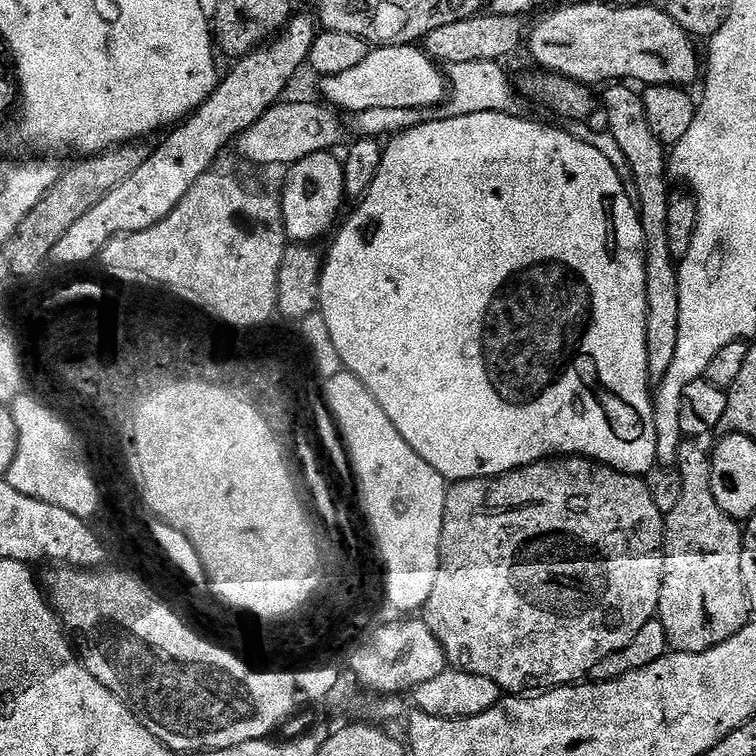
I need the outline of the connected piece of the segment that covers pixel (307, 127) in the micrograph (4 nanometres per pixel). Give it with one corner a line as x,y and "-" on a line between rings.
308,100
275,104
273,108
266,110
266,114
262,114
262,118
258,118
258,122
254,122
254,126
250,126
250,130
238,137
234,148
240,151
242,159
249,160
252,164
285,166
302,162
302,158
310,154
336,150
340,143
345,143
344,124
339,118
341,115
331,107
320,104
311,104

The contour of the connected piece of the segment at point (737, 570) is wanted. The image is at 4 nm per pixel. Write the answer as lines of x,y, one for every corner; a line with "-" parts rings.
696,438
685,439
678,450
675,467
682,478
682,499
664,521
664,581
660,595
658,619
666,626
666,638
677,652
698,654
734,638
750,623
746,586
742,582
744,532
741,525
726,515
714,498
712,457

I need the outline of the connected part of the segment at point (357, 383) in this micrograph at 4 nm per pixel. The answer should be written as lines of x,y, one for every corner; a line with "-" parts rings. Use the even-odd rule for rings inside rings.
343,370
323,381
324,390
322,390
322,400
332,400
332,408
336,408
336,416
340,416
340,424
344,424
344,436
348,436
348,444
352,444
352,460
356,460
356,472
360,472
360,488
364,488
364,504
368,504
368,521
367,527
372,527
372,532
376,535
376,544
380,547
378,556
386,560
386,578
385,593
386,599
397,608
400,614
416,614
424,607
424,603
430,598
430,590
434,590
434,582
440,573
440,539
442,538
442,522
444,521
444,507
446,506
446,498
448,497
448,488
443,476
438,470
434,470
434,466
430,466
423,460
420,455
412,449
410,442
406,442
406,438
402,438
402,434
398,434
398,430
394,426
394,422
390,422
390,418
386,414
386,410
382,410
382,406
378,406
378,402
374,398
374,394
370,394
368,387
353,372

